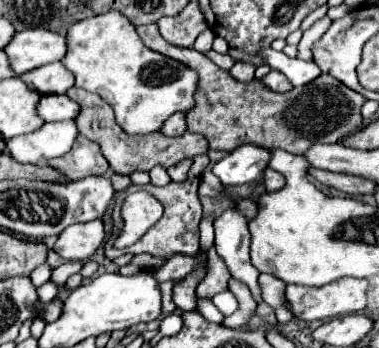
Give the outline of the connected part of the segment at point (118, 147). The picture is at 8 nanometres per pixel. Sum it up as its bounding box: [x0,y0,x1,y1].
[67,87,207,175]

